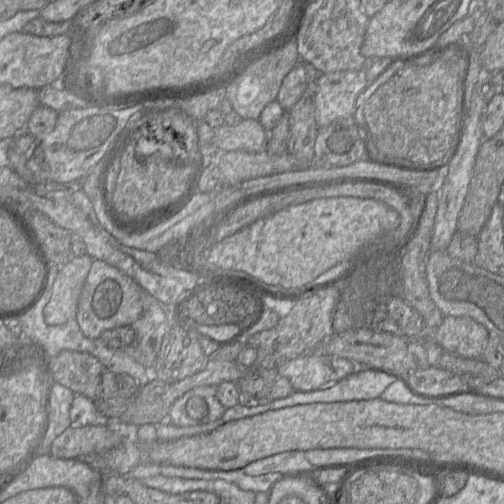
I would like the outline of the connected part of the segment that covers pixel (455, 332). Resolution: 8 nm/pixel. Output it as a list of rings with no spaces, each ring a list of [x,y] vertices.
[[[445,316],[432,332],[445,350],[463,358],[480,359],[489,338],[488,330],[472,318]]]

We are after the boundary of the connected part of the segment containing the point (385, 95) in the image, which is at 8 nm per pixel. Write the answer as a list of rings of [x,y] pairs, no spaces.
[[[447,52],[426,66],[409,66],[380,86],[364,104],[372,155],[387,164],[419,169],[451,156],[464,120],[463,59]]]

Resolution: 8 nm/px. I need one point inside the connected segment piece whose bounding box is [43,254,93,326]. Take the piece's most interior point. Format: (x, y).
(62, 306)

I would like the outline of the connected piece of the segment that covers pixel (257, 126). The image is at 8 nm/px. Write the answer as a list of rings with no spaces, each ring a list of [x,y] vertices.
[[[243,119],[236,126],[222,125],[214,128],[212,139],[212,153],[226,153],[229,151],[266,151],[268,132],[259,120]]]

